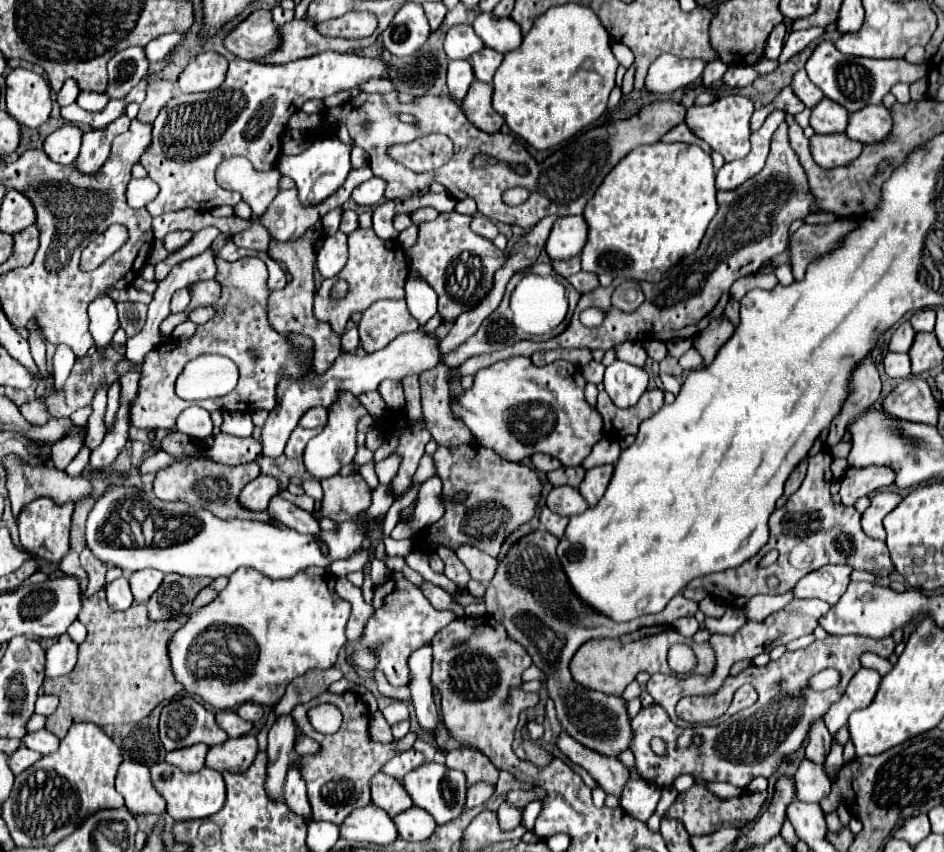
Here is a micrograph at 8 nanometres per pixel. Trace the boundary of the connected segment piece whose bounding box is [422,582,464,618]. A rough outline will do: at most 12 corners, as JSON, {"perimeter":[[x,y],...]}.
{"perimeter":[[424,582],[422,592],[438,610],[464,616],[464,606],[444,588]]}

